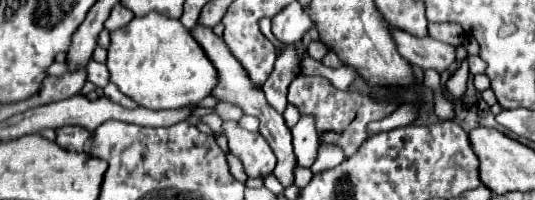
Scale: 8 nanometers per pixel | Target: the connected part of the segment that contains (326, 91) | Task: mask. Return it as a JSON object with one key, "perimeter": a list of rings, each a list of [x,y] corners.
{"perimeter":[[[297,75],[293,83],[289,85],[289,103],[297,105],[301,113],[311,113],[317,119],[317,131],[319,131],[319,141],[321,143],[335,143],[343,147],[345,155],[353,155],[357,151],[357,145],[361,145],[369,135],[365,131],[365,125],[369,121],[377,121],[387,117],[391,111],[399,107],[397,101],[373,101],[369,97],[363,97],[359,93],[351,91],[339,91],[335,89],[327,79],[323,77],[307,77],[307,75]]]}

